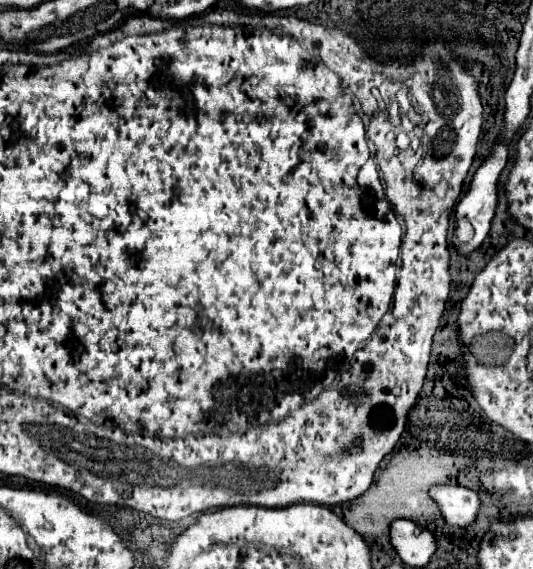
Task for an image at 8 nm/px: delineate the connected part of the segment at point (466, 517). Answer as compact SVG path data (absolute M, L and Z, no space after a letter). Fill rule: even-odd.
M434 486L430 496L438 502L444 520L452 526L470 526L480 510L480 496L462 486Z

